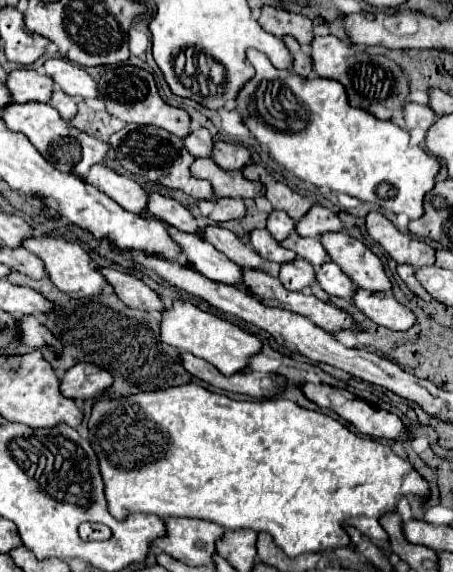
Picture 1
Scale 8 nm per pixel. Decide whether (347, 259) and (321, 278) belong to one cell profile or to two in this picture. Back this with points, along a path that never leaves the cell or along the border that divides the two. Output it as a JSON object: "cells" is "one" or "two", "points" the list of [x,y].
{"cells":"two","points":[[329,260],[337,263],[338,267],[344,272],[344,275],[347,275],[357,288]]}

